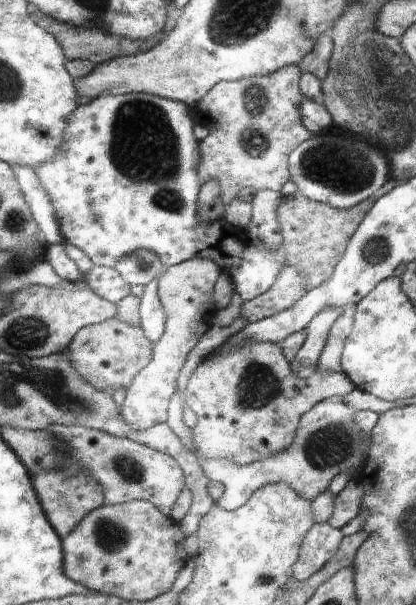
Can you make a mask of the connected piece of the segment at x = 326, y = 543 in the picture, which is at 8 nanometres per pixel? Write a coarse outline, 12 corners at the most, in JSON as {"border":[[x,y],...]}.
{"border":[[314,524],[301,545],[293,578],[303,581],[327,565],[341,530]]}

